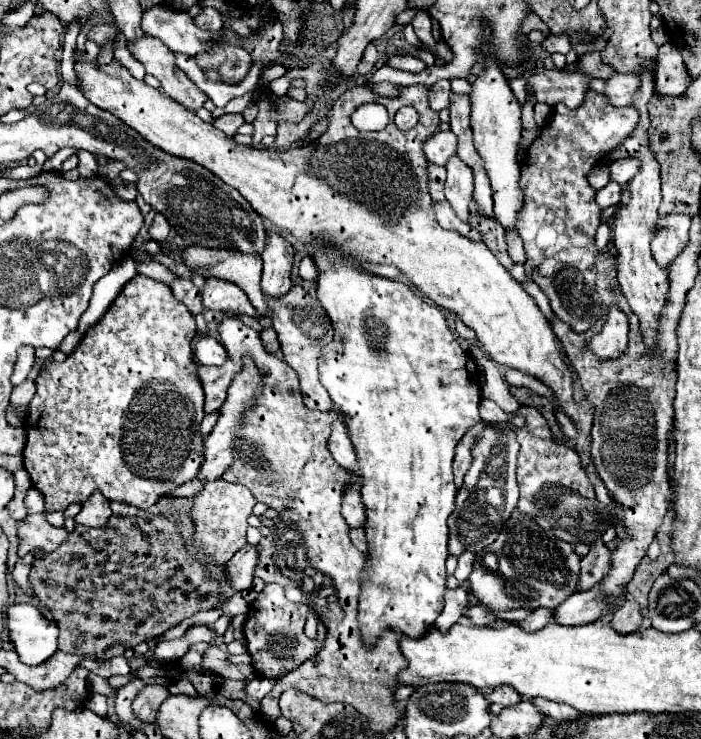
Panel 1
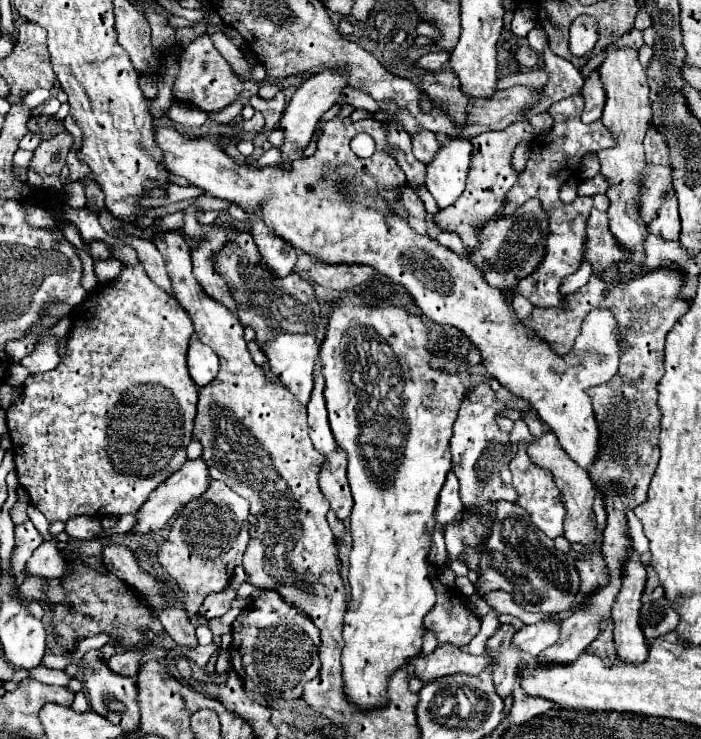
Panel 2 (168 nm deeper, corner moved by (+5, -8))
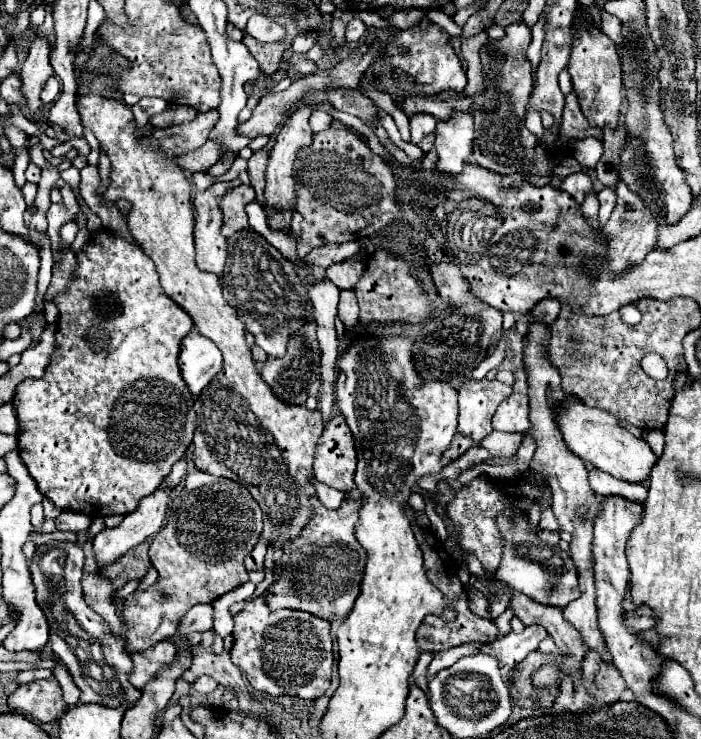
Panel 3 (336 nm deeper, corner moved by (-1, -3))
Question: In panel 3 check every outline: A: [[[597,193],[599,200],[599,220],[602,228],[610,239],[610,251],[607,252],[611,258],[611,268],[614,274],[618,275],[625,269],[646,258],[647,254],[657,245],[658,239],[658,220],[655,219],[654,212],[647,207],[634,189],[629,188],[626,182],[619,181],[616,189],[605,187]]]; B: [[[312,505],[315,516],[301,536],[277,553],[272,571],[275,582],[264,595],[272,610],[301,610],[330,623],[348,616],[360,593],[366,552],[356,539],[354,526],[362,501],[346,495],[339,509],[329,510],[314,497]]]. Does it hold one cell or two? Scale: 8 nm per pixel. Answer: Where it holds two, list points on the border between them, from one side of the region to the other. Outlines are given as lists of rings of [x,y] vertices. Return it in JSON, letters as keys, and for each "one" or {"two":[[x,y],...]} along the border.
{"A":{"two":[[615,190],[614,208],[603,225]]},"B":"one"}

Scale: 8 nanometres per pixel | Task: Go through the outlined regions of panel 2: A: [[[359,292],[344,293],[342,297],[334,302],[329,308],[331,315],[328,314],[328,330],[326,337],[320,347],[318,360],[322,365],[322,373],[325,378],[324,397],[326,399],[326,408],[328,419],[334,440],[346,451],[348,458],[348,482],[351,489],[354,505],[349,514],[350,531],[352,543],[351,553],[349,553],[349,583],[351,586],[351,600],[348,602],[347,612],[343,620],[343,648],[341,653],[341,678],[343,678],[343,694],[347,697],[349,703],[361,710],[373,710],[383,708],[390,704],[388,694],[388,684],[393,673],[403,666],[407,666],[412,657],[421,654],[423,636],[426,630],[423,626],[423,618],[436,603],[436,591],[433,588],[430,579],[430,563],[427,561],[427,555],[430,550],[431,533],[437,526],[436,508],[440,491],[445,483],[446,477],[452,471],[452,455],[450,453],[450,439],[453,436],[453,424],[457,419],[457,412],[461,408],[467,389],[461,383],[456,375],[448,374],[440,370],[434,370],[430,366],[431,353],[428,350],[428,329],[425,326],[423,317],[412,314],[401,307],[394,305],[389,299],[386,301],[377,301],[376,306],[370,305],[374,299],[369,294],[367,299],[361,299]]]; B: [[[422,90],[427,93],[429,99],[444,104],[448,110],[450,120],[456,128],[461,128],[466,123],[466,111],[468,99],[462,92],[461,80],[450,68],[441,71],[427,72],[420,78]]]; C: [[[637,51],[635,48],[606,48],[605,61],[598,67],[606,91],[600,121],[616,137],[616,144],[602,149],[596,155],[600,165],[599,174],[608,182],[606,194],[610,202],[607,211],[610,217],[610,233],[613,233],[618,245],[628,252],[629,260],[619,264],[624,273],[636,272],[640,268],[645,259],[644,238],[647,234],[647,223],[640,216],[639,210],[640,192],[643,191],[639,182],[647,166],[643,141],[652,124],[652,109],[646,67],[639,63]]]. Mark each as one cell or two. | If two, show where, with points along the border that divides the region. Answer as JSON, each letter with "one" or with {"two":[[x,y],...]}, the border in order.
{"A":"one","B":"one","C":"one"}

